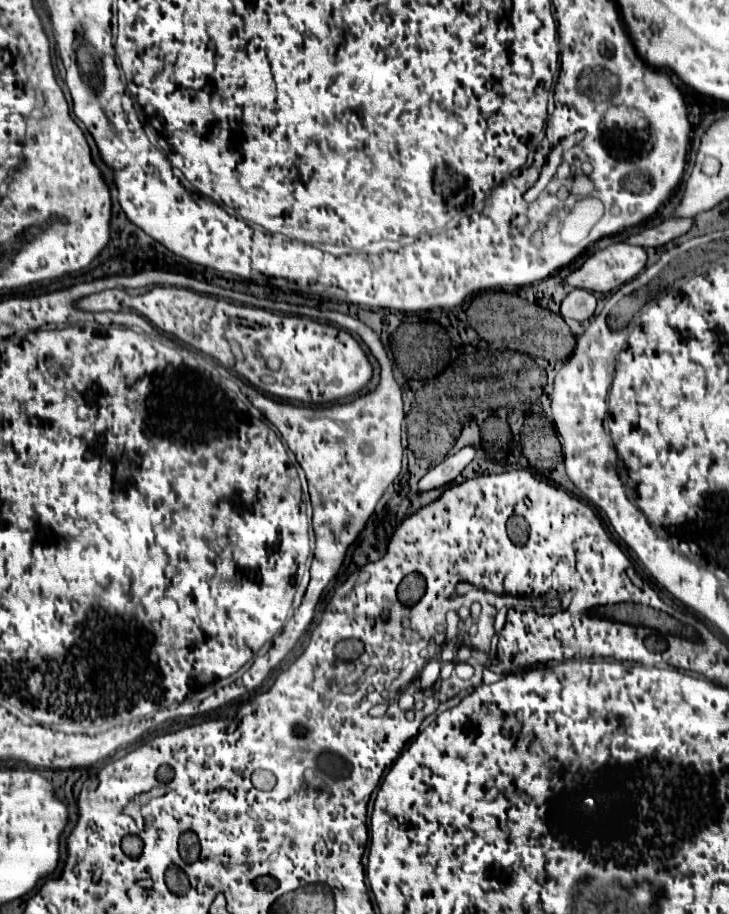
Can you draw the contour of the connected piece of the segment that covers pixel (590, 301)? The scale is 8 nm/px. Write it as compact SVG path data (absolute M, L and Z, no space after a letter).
M573 290L561 302L561 316L583 322L589 316L593 316L595 308L597 308L597 298L591 292L587 292L587 290Z

